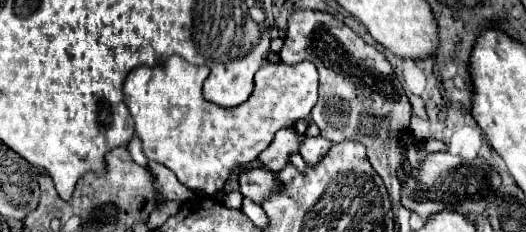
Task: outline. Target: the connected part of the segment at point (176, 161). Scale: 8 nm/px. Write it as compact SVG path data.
M170 56L160 66L140 66L132 70L124 82L124 102L134 118L134 128L136 134L142 138L144 154L148 156L148 160L170 168L178 176L178 180L194 192L214 196L226 184L234 168L244 168L246 164L256 160L264 148L270 146L274 134L280 128L292 126L300 118L310 116L318 100L318 72L310 60L304 60L296 66L288 66L282 62L266 62L256 72L256 86L252 96L236 108L222 108L208 102L202 96L204 76L208 76L208 66L194 66L180 56Z

